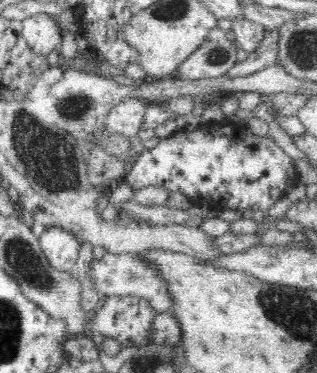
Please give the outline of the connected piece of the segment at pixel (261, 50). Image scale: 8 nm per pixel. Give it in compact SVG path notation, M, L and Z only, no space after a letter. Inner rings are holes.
M273 28L267 31L263 41L260 41L259 47L253 53L243 55L241 60L233 65L225 75L229 76L229 78L244 78L249 74L261 71L277 63L279 33L279 28Z

